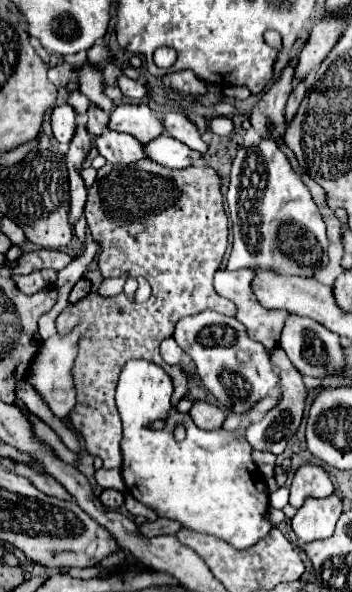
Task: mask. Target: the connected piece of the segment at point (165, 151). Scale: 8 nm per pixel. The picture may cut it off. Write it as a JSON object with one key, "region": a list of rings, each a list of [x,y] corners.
{"region":[[[166,133],[160,135],[158,139],[150,141],[146,145],[146,153],[150,155],[150,159],[154,159],[170,169],[186,169],[186,167],[202,161],[202,153],[192,151],[190,147],[186,147],[184,143],[176,141],[174,137],[170,137]]]}

